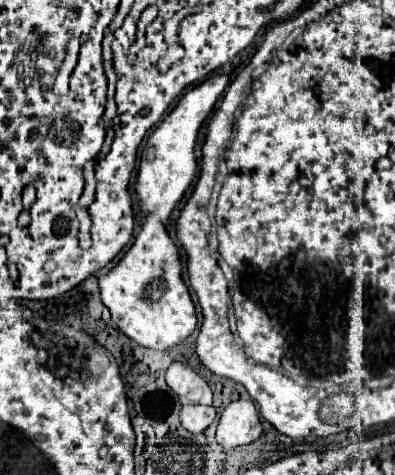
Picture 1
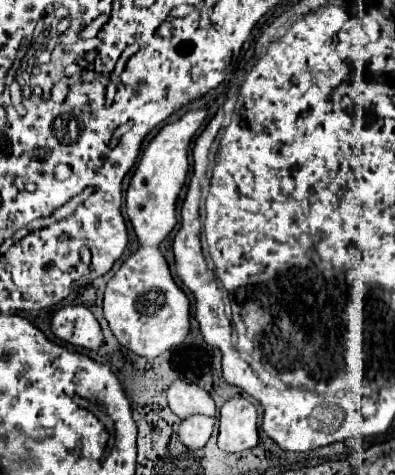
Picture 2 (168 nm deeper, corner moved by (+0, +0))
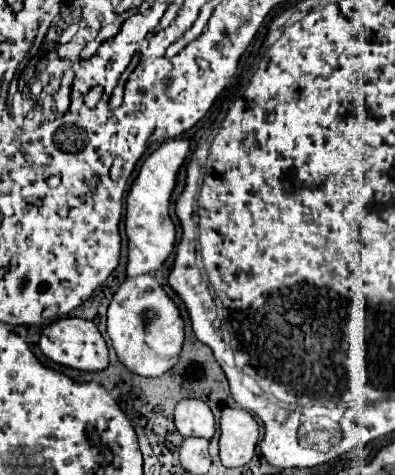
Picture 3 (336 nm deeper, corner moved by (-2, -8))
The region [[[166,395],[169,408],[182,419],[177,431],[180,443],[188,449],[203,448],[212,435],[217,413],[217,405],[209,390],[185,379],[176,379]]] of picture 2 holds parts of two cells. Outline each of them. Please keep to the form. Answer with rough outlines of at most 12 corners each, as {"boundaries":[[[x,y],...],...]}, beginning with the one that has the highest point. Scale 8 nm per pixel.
{"boundaries":[[[185,379],[173,380],[166,395],[181,419],[214,417],[209,390]],[[192,415],[181,421],[180,443],[203,448],[212,435],[215,418]]]}

